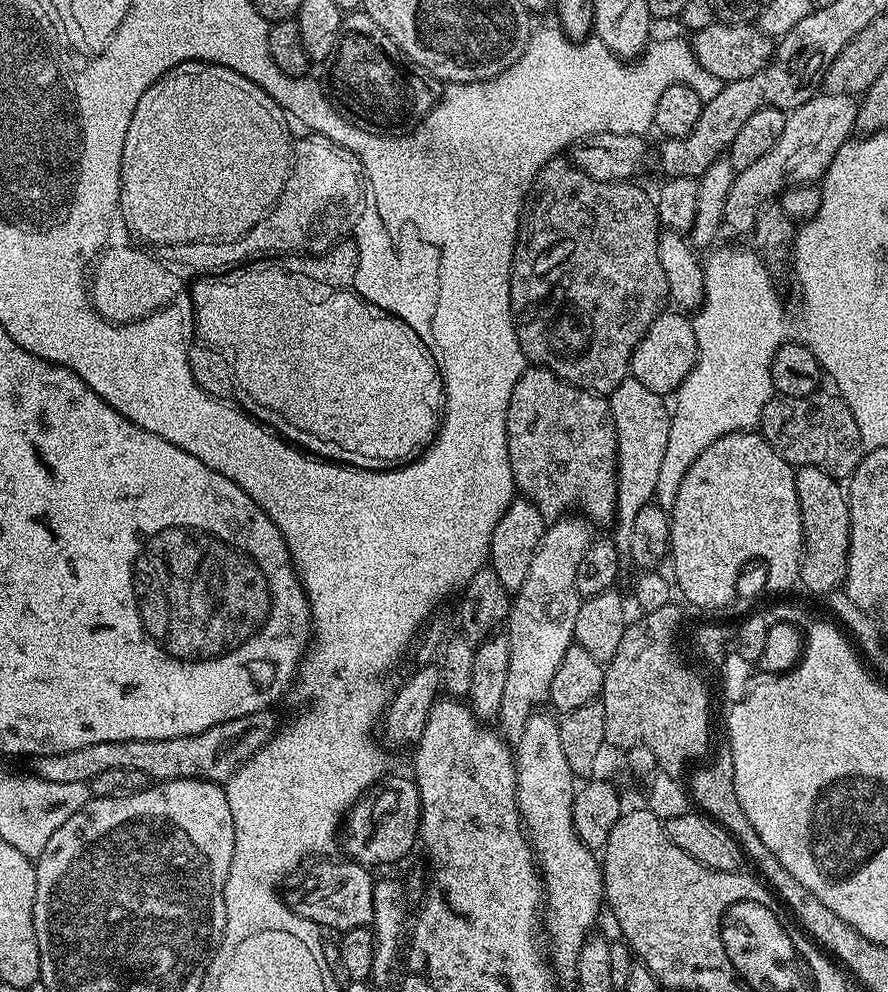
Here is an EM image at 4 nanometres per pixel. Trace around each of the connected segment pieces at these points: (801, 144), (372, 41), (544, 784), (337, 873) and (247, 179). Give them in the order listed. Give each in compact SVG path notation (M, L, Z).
M824 92L787 113L782 136L760 161L736 173L724 207L724 224L738 232L755 229L760 208L777 199L781 192L801 184L815 185L834 162L838 150L847 144L855 129L857 101L846 94Z
M357 10L347 13L340 22L340 37L336 39L336 51L330 57L332 73L329 74L328 80L326 79L326 91L332 105L350 123L370 134L407 136L427 118L428 111L436 103L438 96L435 91L432 93L433 85L423 75L417 74L411 67L403 68L400 60L402 61L400 47L390 39L386 30L382 30L382 26L378 26L378 22L374 22L374 18L370 18L368 12Z
M544 711L533 712L524 733L514 744L516 805L542 873L542 928L552 939L551 963L557 969L571 969L586 937L595 929L592 927L600 916L600 908L602 912L604 873L597 853L586 847L576 833L572 807L577 785L570 762L566 762L562 741L558 739L560 726L557 717L551 711Z
M351 858L341 864L320 864L300 884L297 892L286 896L286 903L302 918L312 920L321 929L333 928L343 934L355 928L369 927L374 918L374 890L376 884L367 867Z
M187 60L185 64L175 64L169 72L159 76L138 98L138 110L134 110L134 118L130 118L127 148L124 151L124 213L128 224L140 236L148 237L148 240L177 241L190 240L190 238L202 238L202 236L222 236L230 232L242 232L249 224L259 219L262 212L262 170L272 172L272 164L278 162L278 158L284 156L285 134L290 131L286 121L285 112L280 109L278 102L266 94L250 78L242 78L234 70L230 70L221 64L206 64L203 60Z

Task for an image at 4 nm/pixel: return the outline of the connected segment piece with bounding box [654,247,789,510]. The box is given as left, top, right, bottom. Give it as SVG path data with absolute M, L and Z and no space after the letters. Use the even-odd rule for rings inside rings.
M751 247L719 248L715 249L717 252L704 264L704 303L695 309L691 317L696 339L696 365L676 389L676 409L674 406L670 412L666 455L663 457L654 497L655 503L669 510L675 504L683 479L707 448L731 432L746 432L759 425L762 410L774 398L772 359L789 339L788 316L784 313L784 304L780 301L775 286L772 285L769 265Z

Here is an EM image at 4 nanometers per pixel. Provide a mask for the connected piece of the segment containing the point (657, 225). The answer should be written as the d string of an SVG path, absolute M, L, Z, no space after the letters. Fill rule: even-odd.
M564 158L546 162L546 166L542 166L542 170L534 178L522 205L520 228L516 231L516 249L512 255L510 298L512 299L512 314L516 317L518 342L522 346L525 361L542 368L549 368L558 379L573 384L575 388L585 388L588 392L597 394L611 394L615 391L616 387L630 376L632 355L638 342L670 304L666 274L662 271L662 262L658 258L661 231L662 221L656 213L655 199L651 195L647 196L636 185L636 182L595 180Z

